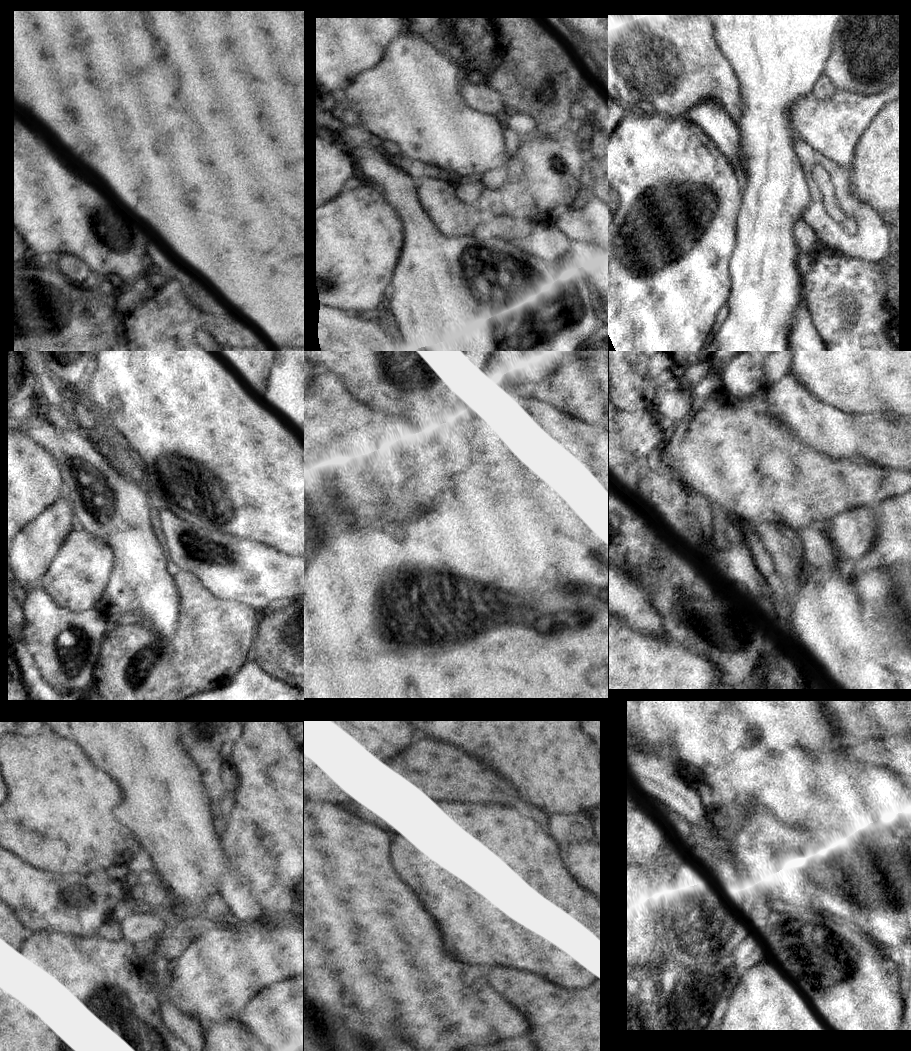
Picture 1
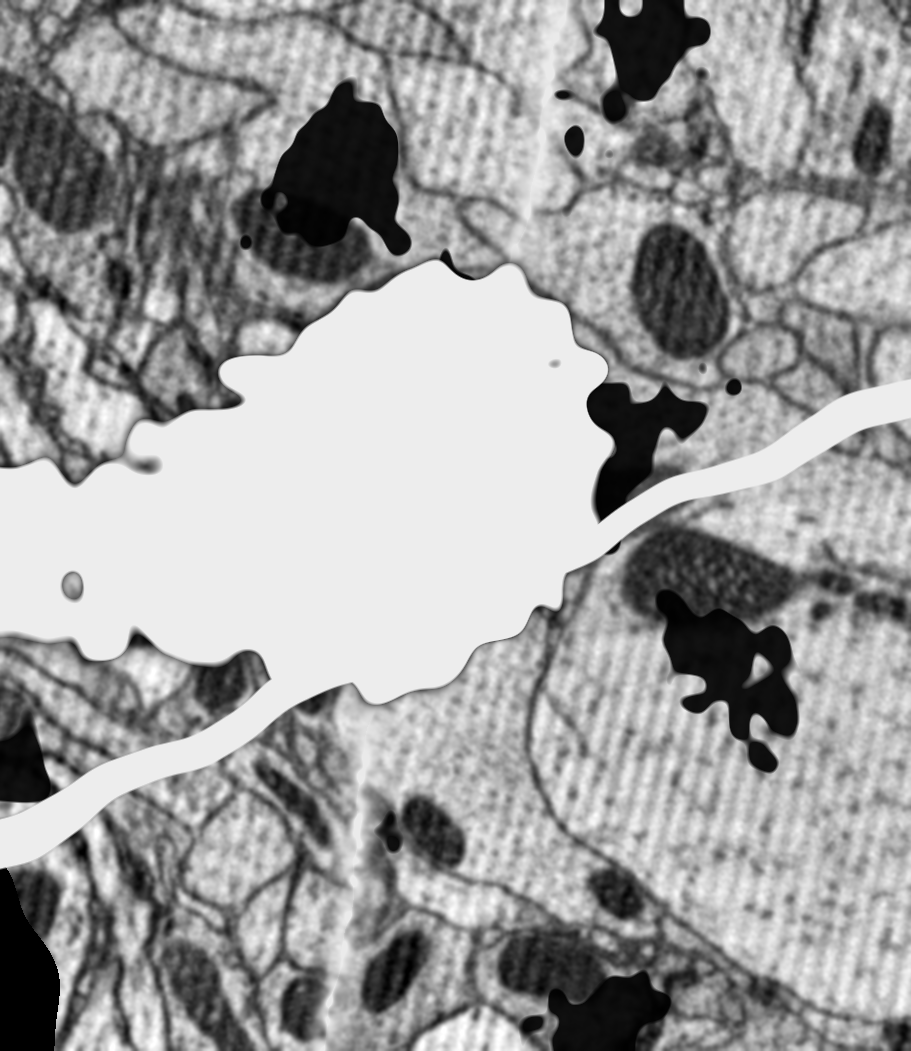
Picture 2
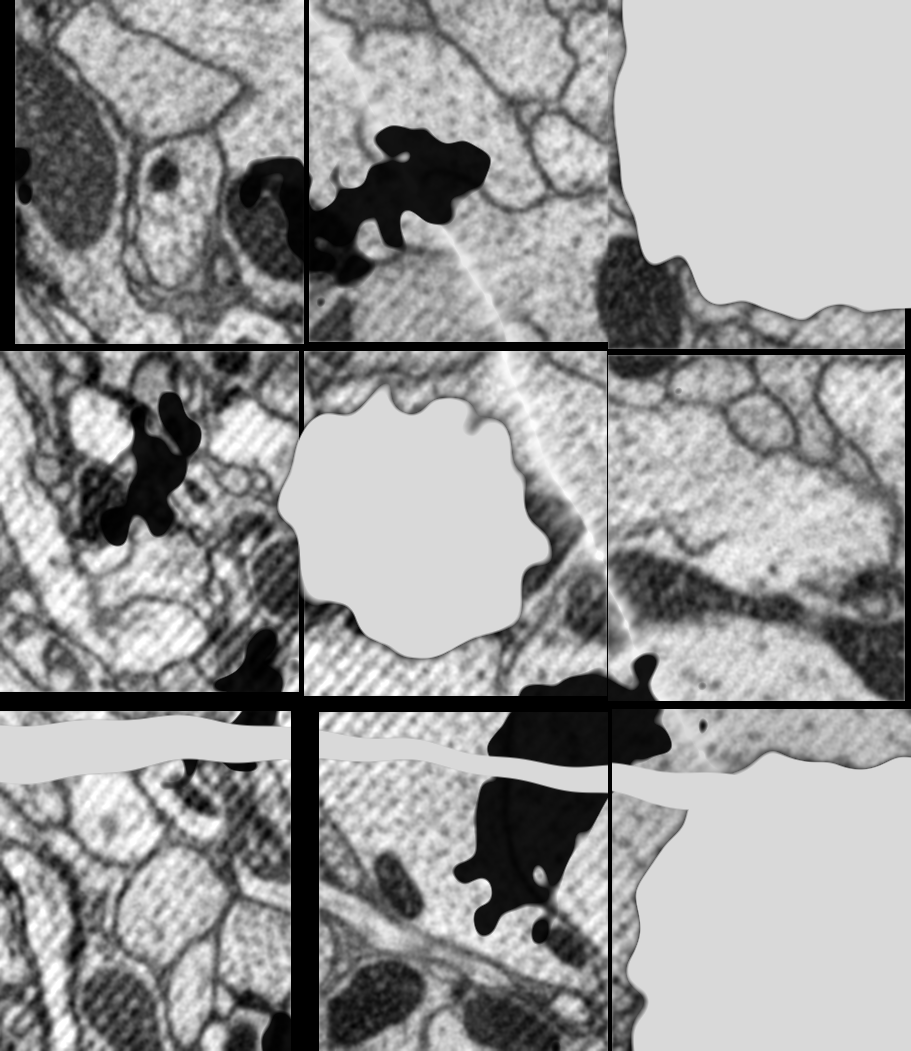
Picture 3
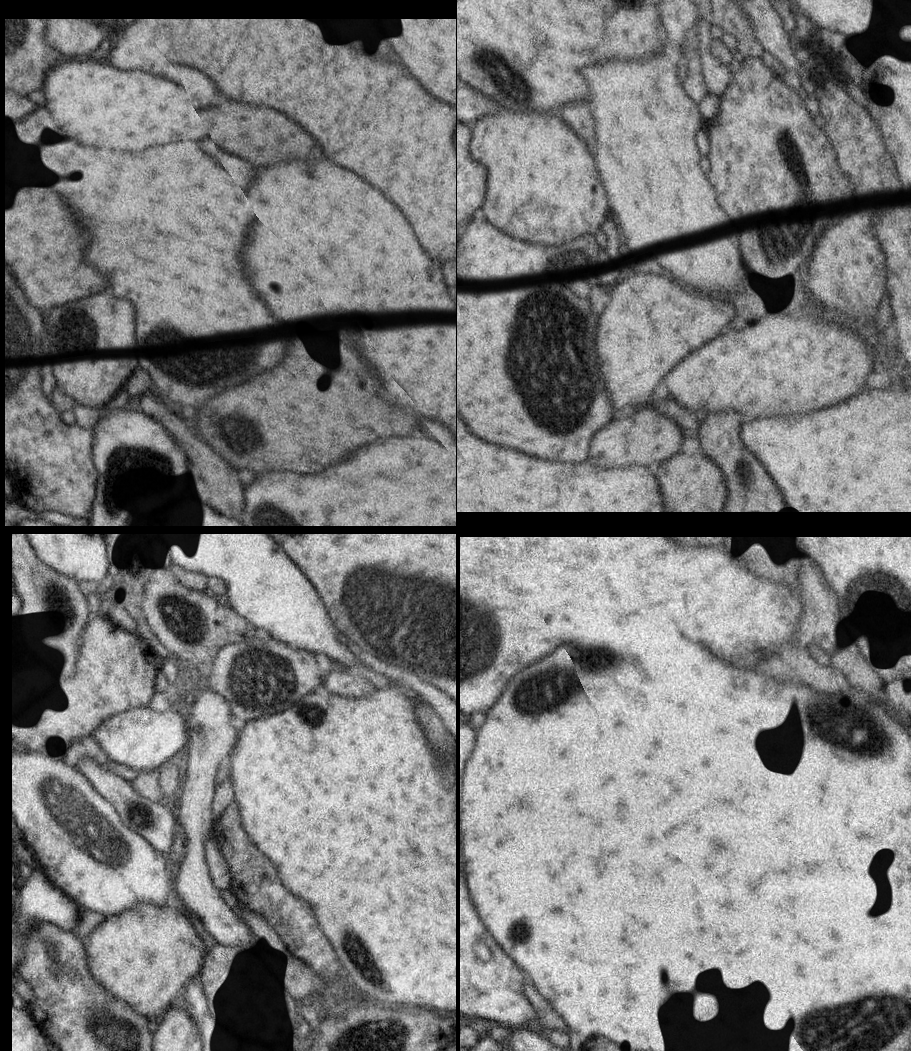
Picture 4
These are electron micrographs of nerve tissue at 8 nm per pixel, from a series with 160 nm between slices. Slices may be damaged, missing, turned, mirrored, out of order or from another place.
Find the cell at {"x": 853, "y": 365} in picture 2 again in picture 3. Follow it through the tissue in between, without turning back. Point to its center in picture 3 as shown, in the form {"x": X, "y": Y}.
{"x": 792, "y": 378}

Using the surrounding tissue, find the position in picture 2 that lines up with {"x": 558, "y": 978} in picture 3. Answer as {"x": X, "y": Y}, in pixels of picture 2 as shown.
{"x": 591, "y": 914}

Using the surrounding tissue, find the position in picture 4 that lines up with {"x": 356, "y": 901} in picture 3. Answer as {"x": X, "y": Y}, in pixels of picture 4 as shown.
{"x": 317, "y": 957}

